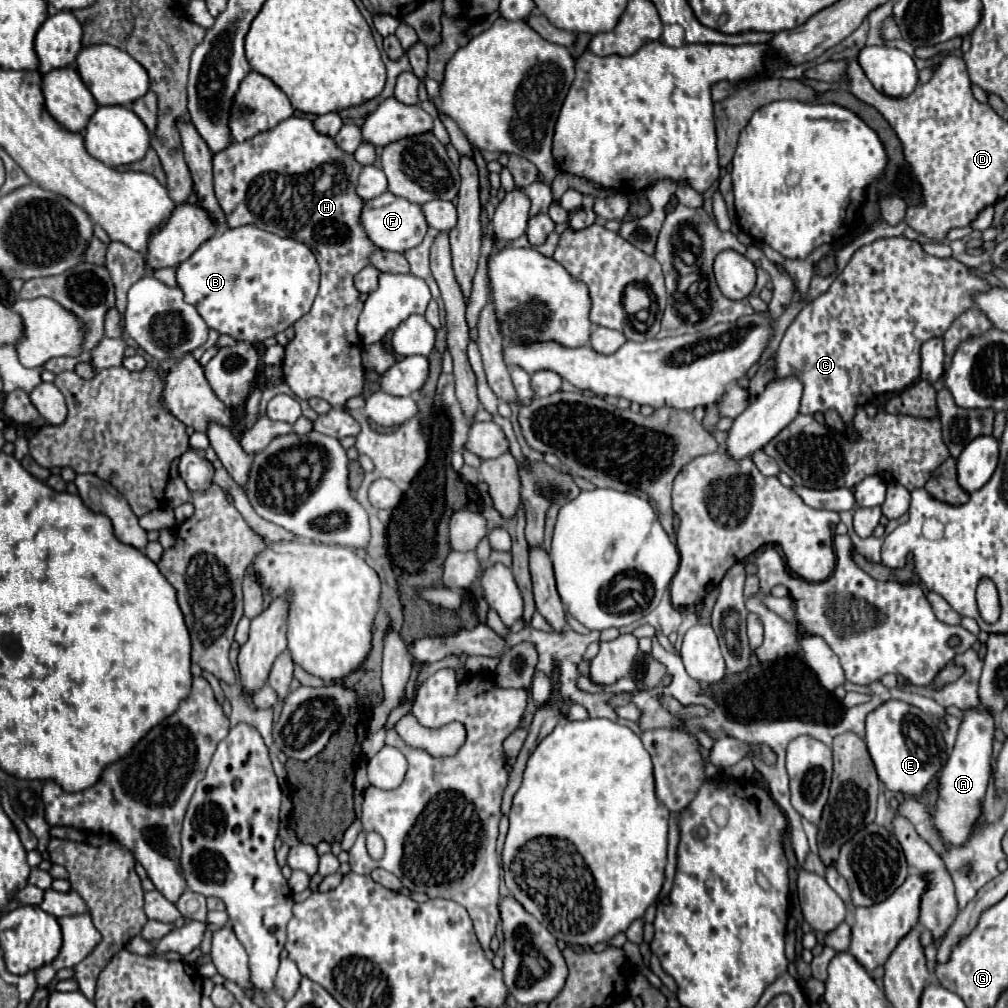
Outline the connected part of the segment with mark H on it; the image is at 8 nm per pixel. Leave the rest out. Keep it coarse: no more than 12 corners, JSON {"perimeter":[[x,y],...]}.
{"perimeter":[[307,117],[213,155],[229,227],[301,241],[321,287],[283,373],[343,407],[365,369],[361,169]]}

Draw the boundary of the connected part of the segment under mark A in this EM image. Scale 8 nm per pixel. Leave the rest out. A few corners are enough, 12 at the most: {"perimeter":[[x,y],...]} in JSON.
{"perimeter":[[963,713],[941,771],[935,829],[963,845],[991,777],[995,717]]}

